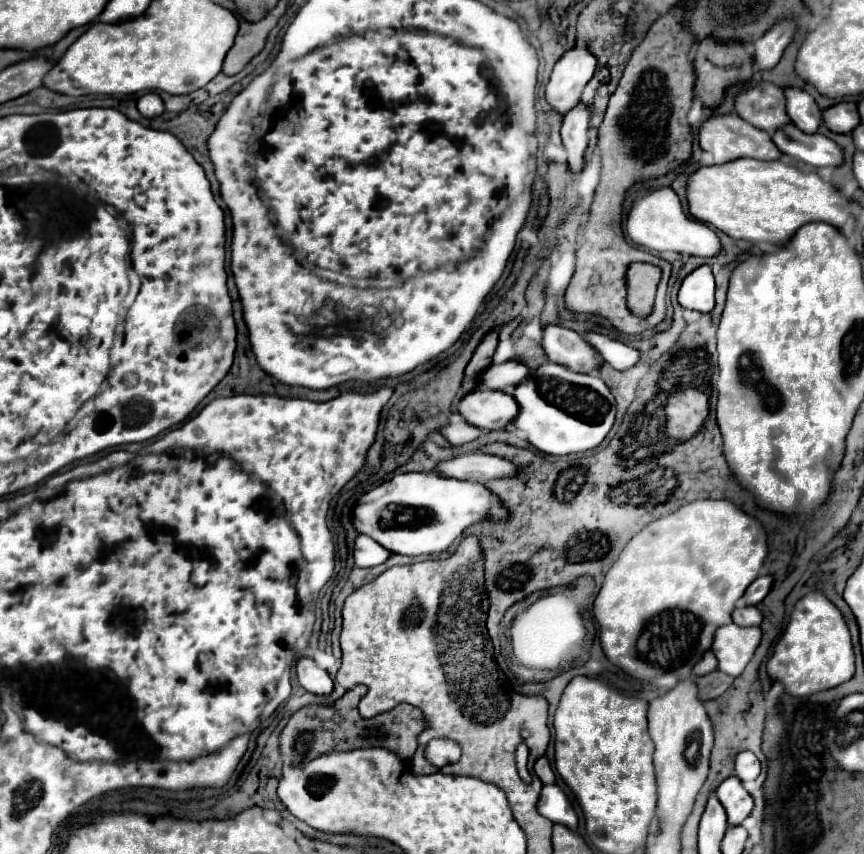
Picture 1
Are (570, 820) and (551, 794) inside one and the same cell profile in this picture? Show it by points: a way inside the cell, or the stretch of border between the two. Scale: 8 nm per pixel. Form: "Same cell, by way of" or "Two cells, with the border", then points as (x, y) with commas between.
Same cell, by way of (563, 818)

